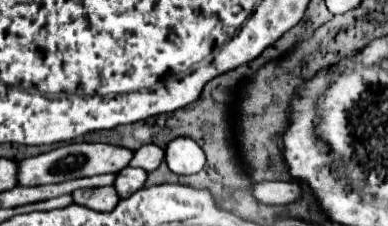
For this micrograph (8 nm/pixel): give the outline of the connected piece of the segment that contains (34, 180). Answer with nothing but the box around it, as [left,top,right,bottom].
[18,143,132,187]

